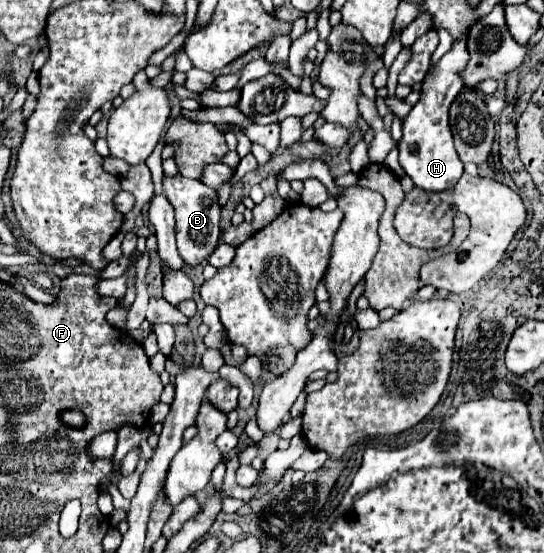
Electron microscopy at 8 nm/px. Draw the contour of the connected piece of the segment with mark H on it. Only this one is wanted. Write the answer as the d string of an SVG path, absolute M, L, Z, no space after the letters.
M465 31L459 39L453 39L451 49L425 75L423 85L421 85L421 97L411 107L411 111L407 113L407 117L403 119L403 137L397 143L399 163L405 169L405 173L411 177L411 181L415 183L415 187L423 187L425 191L445 191L445 189L451 189L451 187L455 187L455 183L463 175L463 163L461 163L461 159L459 159L459 155L455 151L455 145L453 145L453 135L451 135L447 111L449 111L449 105L453 103L455 95L465 87L465 83L463 83L463 67L467 65L467 59L469 59L469 55L467 55L467 35L469 33Z

